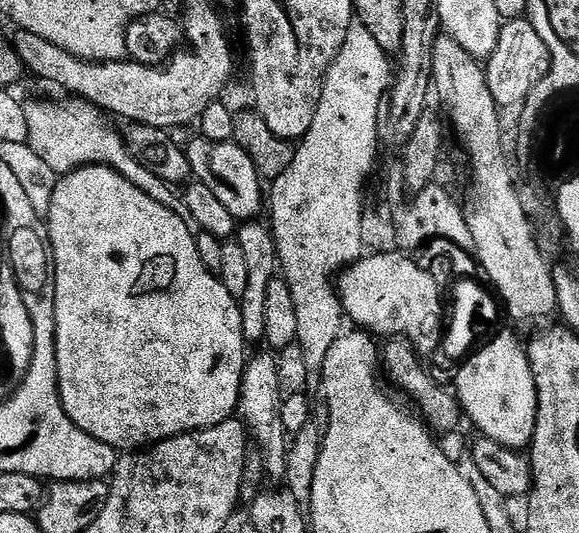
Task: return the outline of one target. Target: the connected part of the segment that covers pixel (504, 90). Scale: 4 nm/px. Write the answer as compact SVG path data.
M528 18L514 19L506 22L499 33L499 41L495 45L493 54L484 64L485 80L491 91L491 97L496 101L498 108L513 107L524 104L538 82L544 80L551 71L551 52L541 40L537 28Z

